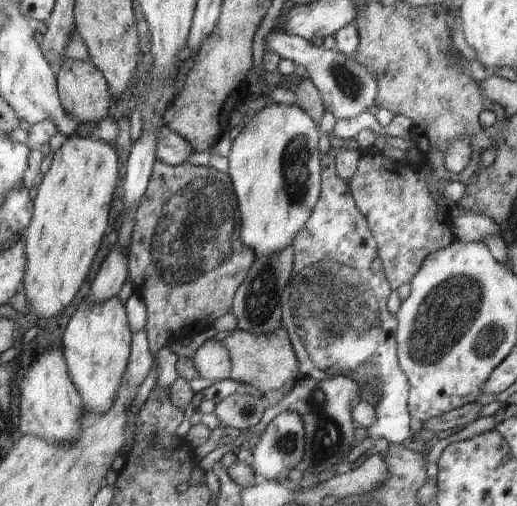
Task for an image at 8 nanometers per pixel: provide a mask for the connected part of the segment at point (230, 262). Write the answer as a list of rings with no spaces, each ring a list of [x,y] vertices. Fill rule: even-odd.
[[[159,160],[153,163],[146,195],[135,211],[127,262],[135,294],[143,300],[147,310],[146,336],[155,361],[164,344],[184,337],[191,339],[214,327],[219,317],[231,311],[237,288],[255,261],[255,253],[241,243],[237,213],[238,203],[228,173],[188,162],[175,167]]]

